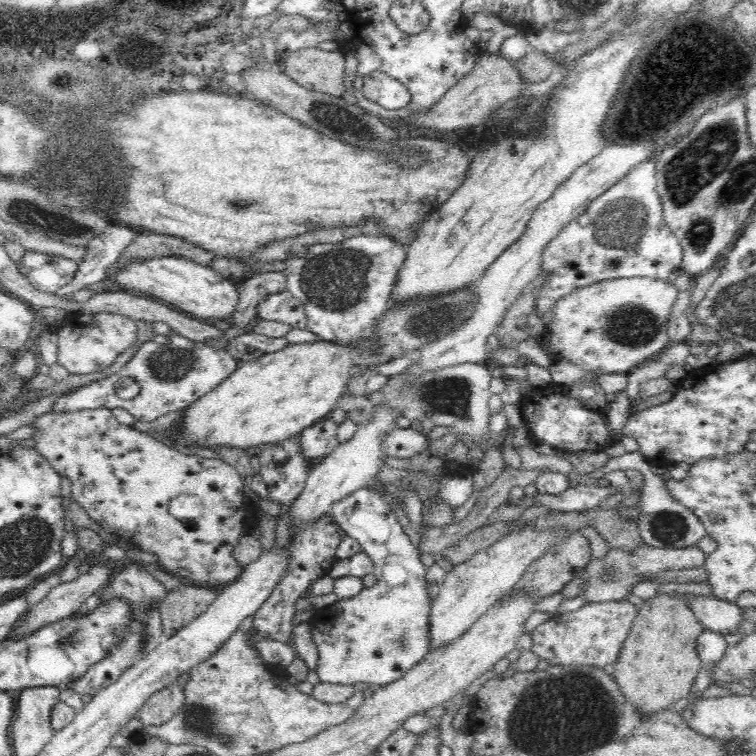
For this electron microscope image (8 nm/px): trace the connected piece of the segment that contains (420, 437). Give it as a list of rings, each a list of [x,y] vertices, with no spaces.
[[[415,427],[399,428],[394,432],[382,436],[382,447],[386,451],[386,456],[396,456],[398,458],[412,458],[415,454],[420,454],[428,448],[426,436]]]

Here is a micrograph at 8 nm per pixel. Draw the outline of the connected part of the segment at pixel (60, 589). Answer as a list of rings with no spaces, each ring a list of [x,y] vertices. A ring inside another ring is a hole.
[[[97,562],[90,563],[88,572],[80,574],[80,576],[70,582],[60,583],[58,586],[55,586],[50,590],[44,600],[41,600],[38,604],[29,607],[28,610],[22,614],[22,616],[25,615],[25,623],[22,624],[22,626],[19,626],[7,638],[18,640],[18,638],[24,638],[28,632],[38,630],[40,626],[46,626],[46,624],[50,624],[50,622],[62,620],[62,618],[70,618],[72,614],[77,612],[86,598],[90,598],[94,592],[102,591],[102,588],[109,583],[113,570],[114,569],[112,567],[108,567],[106,565],[99,566],[97,565]]]

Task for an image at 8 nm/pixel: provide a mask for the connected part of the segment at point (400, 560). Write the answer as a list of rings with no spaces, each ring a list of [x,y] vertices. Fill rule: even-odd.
[[[360,488],[336,501],[330,514],[341,532],[358,540],[374,563],[376,584],[365,587],[352,598],[341,599],[328,607],[322,607],[308,621],[316,645],[319,661],[317,673],[321,682],[352,686],[368,682],[371,686],[390,684],[416,666],[430,650],[430,610],[432,594],[426,581],[427,567],[420,561],[421,552],[410,542],[390,505],[372,488]]]

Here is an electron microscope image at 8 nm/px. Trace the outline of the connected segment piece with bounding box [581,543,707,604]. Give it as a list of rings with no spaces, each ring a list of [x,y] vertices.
[[[644,543],[636,552],[625,552],[618,548],[611,548],[606,556],[592,557],[587,564],[583,580],[585,589],[581,597],[586,603],[612,602],[612,600],[626,600],[634,584],[654,578],[662,570],[687,569],[704,567],[707,555],[695,545],[684,549],[654,548]]]

